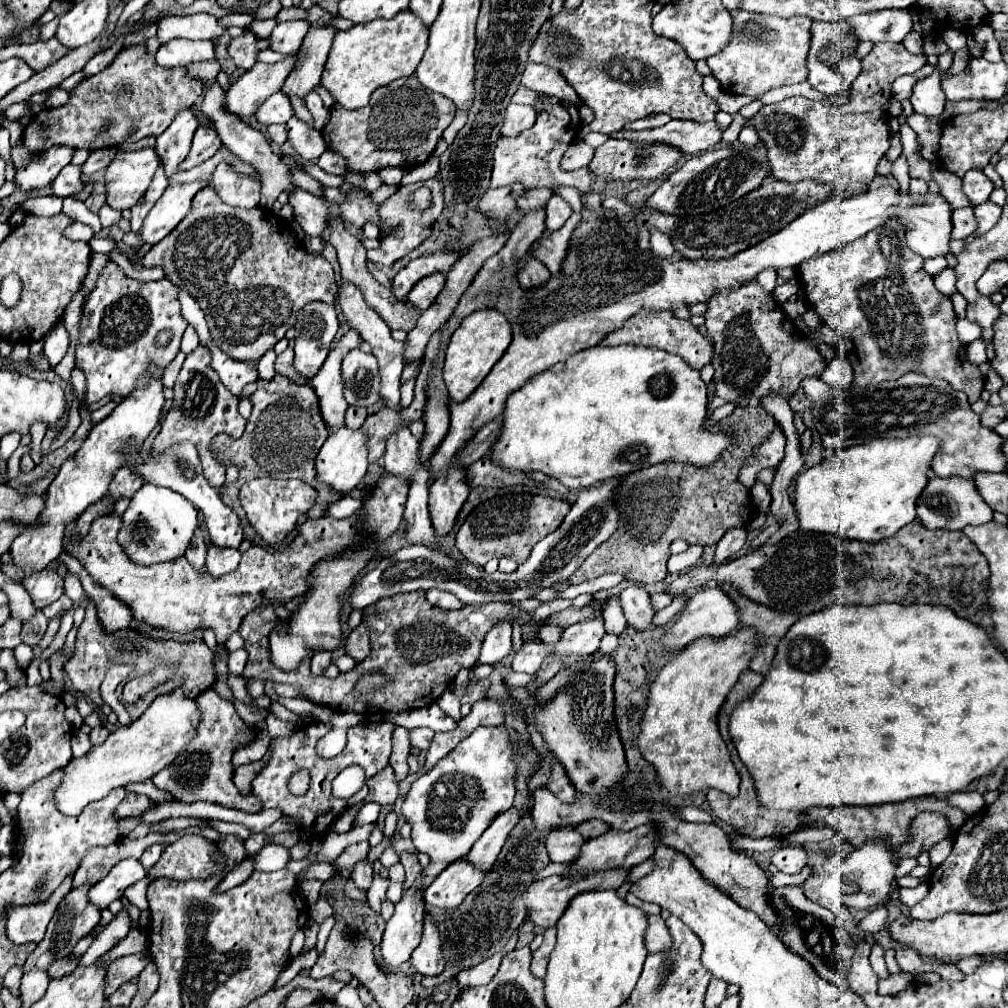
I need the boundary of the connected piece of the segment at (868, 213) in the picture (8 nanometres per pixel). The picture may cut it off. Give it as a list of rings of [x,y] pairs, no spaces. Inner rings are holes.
[[[881,186],[865,194],[827,200],[807,210],[805,214],[801,214],[797,220],[793,220],[789,226],[785,226],[777,234],[725,260],[705,260],[705,258],[667,260],[653,254],[651,250],[641,250],[637,246],[637,238],[629,234],[627,230],[623,230],[619,222],[603,220],[603,216],[589,216],[587,222],[585,220],[579,222],[579,226],[573,230],[569,252],[561,264],[561,270],[555,274],[555,288],[551,288],[553,286],[553,278],[551,278],[549,282],[533,290],[521,288],[515,276],[517,272],[515,264],[531,248],[531,242],[535,242],[539,234],[543,234],[545,206],[533,212],[523,212],[521,220],[515,224],[511,238],[507,240],[503,250],[499,250],[495,256],[491,256],[483,264],[483,268],[473,278],[471,286],[465,290],[459,304],[455,306],[451,318],[441,326],[439,356],[433,360],[433,368],[427,376],[427,386],[425,386],[427,404],[423,410],[425,436],[421,438],[419,457],[421,463],[428,469],[429,459],[437,450],[431,458],[431,468],[429,468],[429,474],[435,476],[433,484],[429,486],[431,490],[429,514],[431,514],[435,534],[445,536],[451,532],[465,500],[469,498],[465,468],[451,464],[453,454],[457,454],[481,426],[497,418],[505,408],[507,396],[515,392],[519,386],[523,386],[531,376],[555,366],[557,362],[563,362],[575,352],[597,346],[601,340],[605,340],[611,332],[619,330],[631,316],[635,316],[643,308],[659,312],[659,310],[675,310],[681,306],[691,306],[697,302],[707,302],[711,296],[715,296],[721,290],[733,290],[755,280],[757,274],[767,268],[773,268],[773,270],[797,268],[801,262],[813,256],[821,256],[829,250],[837,250],[865,236],[867,232],[875,230],[887,218],[899,218],[899,222],[903,222],[909,236],[909,248],[913,248],[915,254],[923,258],[949,256],[951,254],[949,250],[951,212],[953,210],[943,196],[931,196],[931,194],[911,196],[909,192],[901,194],[893,186]],[[481,308],[497,308],[509,320],[509,324],[513,326],[513,342],[503,354],[503,358],[487,374],[483,384],[473,392],[473,396],[469,396],[462,403],[451,402],[449,406],[447,388],[441,378],[445,348],[455,328],[459,328],[461,320]]]

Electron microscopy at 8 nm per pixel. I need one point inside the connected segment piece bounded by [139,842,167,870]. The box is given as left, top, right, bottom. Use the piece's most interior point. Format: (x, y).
(151, 855)

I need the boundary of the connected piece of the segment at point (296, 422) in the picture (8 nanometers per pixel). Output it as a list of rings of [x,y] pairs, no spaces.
[[[275,374],[273,380],[257,380],[257,392],[251,396],[253,412],[247,422],[245,434],[239,440],[233,440],[229,436],[215,436],[211,442],[211,452],[219,458],[223,466],[229,462],[235,462],[239,466],[239,478],[233,482],[233,490],[219,490],[221,500],[231,506],[241,520],[245,520],[245,512],[241,510],[239,502],[239,490],[245,482],[253,478],[297,478],[305,484],[313,486],[318,496],[315,504],[308,511],[308,518],[320,518],[324,516],[329,504],[341,499],[343,495],[335,492],[329,485],[321,485],[315,478],[315,454],[321,450],[323,442],[331,434],[327,430],[321,414],[317,396],[311,390],[311,386],[299,386],[291,380],[287,380],[281,374]]]

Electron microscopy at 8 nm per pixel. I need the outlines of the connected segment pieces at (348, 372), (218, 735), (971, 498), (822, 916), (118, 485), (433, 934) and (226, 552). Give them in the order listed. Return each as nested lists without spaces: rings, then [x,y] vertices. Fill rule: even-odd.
[[[351,350],[341,364],[343,394],[351,406],[369,408],[379,400],[379,370],[373,354]]]
[[[211,688],[205,690],[203,694],[199,694],[197,706],[199,706],[199,714],[201,714],[197,736],[191,740],[191,744],[187,744],[187,748],[177,756],[177,760],[173,764],[159,770],[151,778],[153,784],[159,790],[169,792],[177,802],[199,802],[201,800],[201,802],[213,802],[213,804],[219,804],[225,808],[235,808],[241,812],[251,812],[251,814],[261,812],[261,808],[263,808],[261,800],[255,794],[243,796],[237,790],[237,786],[233,784],[235,768],[231,764],[231,756],[233,756],[235,748],[253,742],[255,730],[237,716],[231,702],[223,700]]]
[[[931,476],[925,490],[917,498],[917,518],[929,530],[945,528],[945,530],[963,530],[967,524],[987,524],[993,520],[993,510],[975,490],[973,480],[965,480],[959,476],[951,478],[937,478]]]
[[[801,886],[775,888],[771,892],[771,906],[775,906],[775,910],[779,910],[779,918],[781,918],[781,926],[783,926],[783,934],[779,934],[779,938],[793,952],[797,952],[801,958],[805,958],[823,980],[833,982],[839,988],[847,990],[849,988],[847,976],[849,976],[851,960],[855,954],[855,942],[847,934],[845,928],[837,926],[833,912],[811,902],[803,894]]]
[[[127,468],[117,470],[117,472],[113,474],[113,480],[111,480],[109,490],[107,490],[107,496],[111,498],[111,506],[107,508],[105,514],[111,514],[111,512],[115,510],[113,504],[115,504],[117,500],[121,500],[121,498],[133,498],[133,494],[135,494],[141,486],[143,486],[143,480],[141,480],[137,474],[133,474],[131,470],[127,470]]]
[[[425,916],[423,940],[415,948],[411,962],[417,968],[417,972],[423,976],[439,976],[445,968],[443,954],[441,954],[441,940],[439,940],[439,932],[433,916]]]
[[[211,544],[207,548],[207,570],[211,576],[221,576],[227,572],[233,572],[239,566],[241,552],[235,548],[219,548]]]

